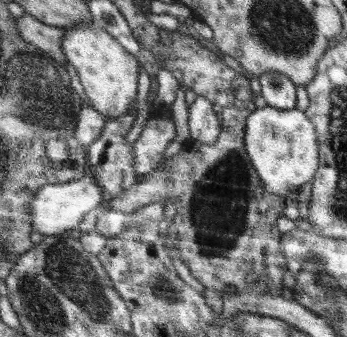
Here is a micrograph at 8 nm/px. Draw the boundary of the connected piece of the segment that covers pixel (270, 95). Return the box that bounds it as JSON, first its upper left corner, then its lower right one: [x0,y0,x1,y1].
[259,72,296,110]

